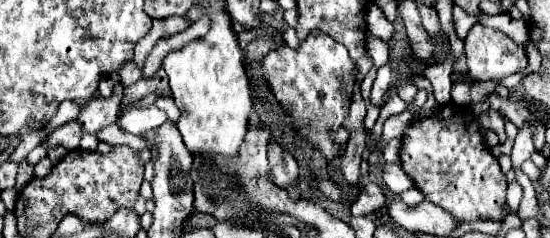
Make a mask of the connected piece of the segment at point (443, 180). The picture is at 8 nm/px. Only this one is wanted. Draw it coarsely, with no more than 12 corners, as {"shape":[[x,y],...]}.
{"shape":[[471,106],[403,132],[403,170],[457,222],[501,222],[507,178]]}

